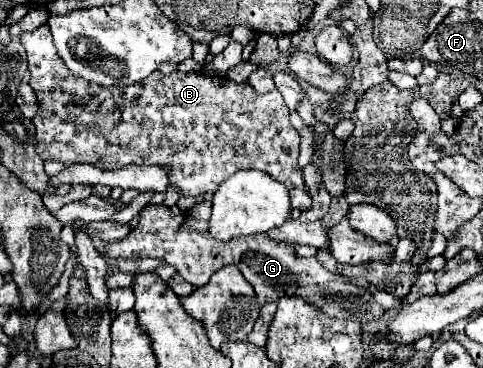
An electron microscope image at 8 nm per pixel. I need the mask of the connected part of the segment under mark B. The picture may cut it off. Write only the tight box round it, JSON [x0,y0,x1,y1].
[21,24,311,210]

